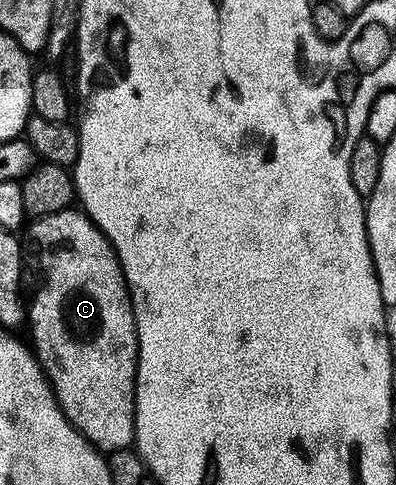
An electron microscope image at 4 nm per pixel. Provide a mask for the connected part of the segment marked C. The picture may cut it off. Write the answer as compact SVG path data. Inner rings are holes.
M75 207L63 208L58 214L33 219L31 224L27 232L29 231L29 238L36 243L36 248L40 251L40 272L44 277L40 280L40 289L37 290L36 297L30 300L26 320L30 328L32 324L33 341L31 340L31 343L34 345L40 367L44 369L44 375L47 376L48 383L52 386L52 392L55 394L57 402L60 403L60 408L66 414L66 418L94 447L104 454L111 454L127 448L136 439L136 319L120 260L112 248L112 243L104 237L102 230L98 230L98 226L83 210L77 210Z

